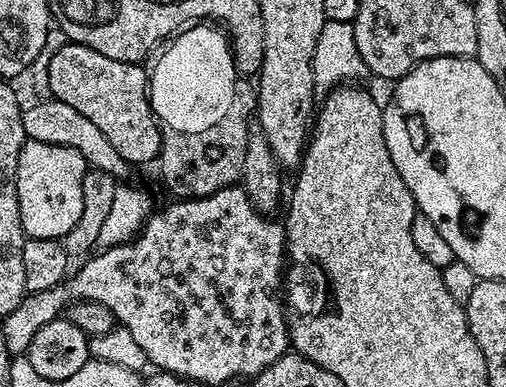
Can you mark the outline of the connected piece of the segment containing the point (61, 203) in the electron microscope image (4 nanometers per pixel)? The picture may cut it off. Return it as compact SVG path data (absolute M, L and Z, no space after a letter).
M28 139L20 150L16 188L24 233L30 239L63 240L82 214L82 177L88 162L78 149Z

